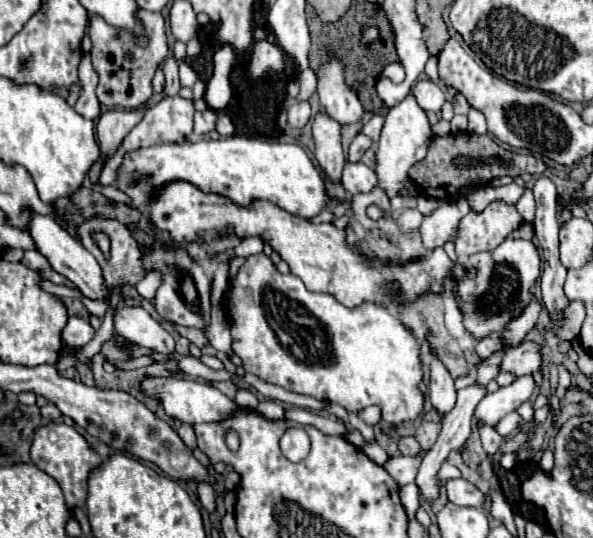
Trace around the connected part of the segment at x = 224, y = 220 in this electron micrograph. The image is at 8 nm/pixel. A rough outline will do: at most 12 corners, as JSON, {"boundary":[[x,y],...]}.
{"boundary":[[191,183],[151,203],[175,243],[211,229],[269,239],[309,291],[347,307],[441,293],[443,247],[407,265],[359,255],[345,231]]}

